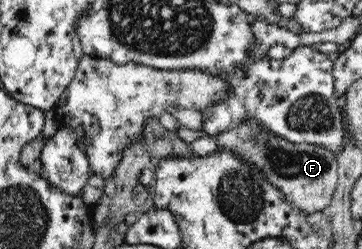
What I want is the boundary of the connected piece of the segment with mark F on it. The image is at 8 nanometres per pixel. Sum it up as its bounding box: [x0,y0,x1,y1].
[217,122,339,213]

